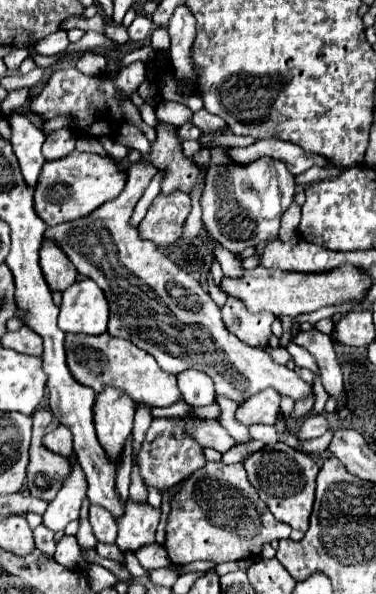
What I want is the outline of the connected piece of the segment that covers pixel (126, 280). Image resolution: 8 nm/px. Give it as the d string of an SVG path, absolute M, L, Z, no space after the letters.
M123 123L117 131L117 141L141 153L141 159L127 171L127 185L121 195L109 201L109 205L101 205L97 213L81 217L81 221L47 227L45 231L45 237L61 245L75 269L103 289L109 301L107 333L135 343L153 355L167 373L179 375L185 369L205 371L215 383L215 395L233 399L235 403L243 403L267 387L277 389L279 395L291 397L293 401L313 397L313 387L293 369L275 363L265 349L251 347L225 329L219 307L193 275L167 259L151 241L139 239L137 229L129 225L129 217L155 177L157 167L149 161L151 141L137 127Z

